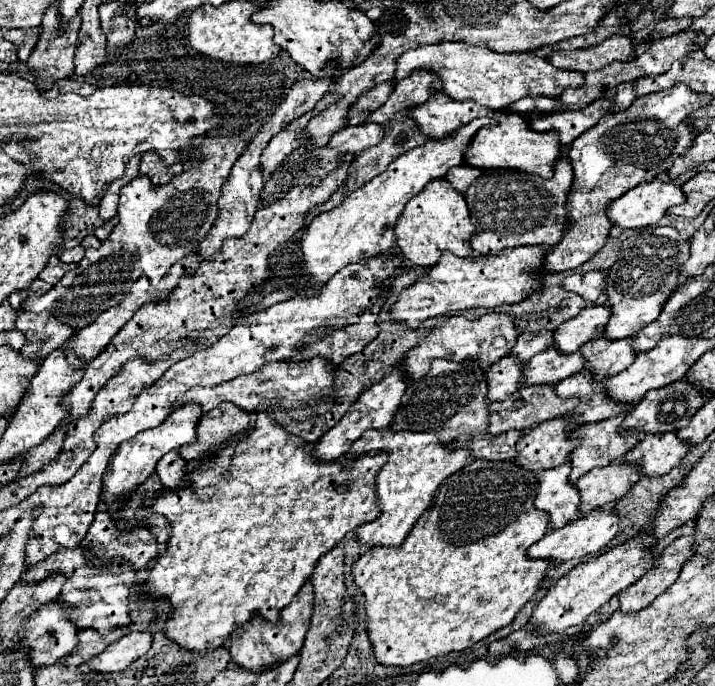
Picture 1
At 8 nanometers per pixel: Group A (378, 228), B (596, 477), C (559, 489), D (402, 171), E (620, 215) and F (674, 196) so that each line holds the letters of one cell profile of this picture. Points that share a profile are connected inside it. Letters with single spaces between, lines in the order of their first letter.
A D
B
C
E F

